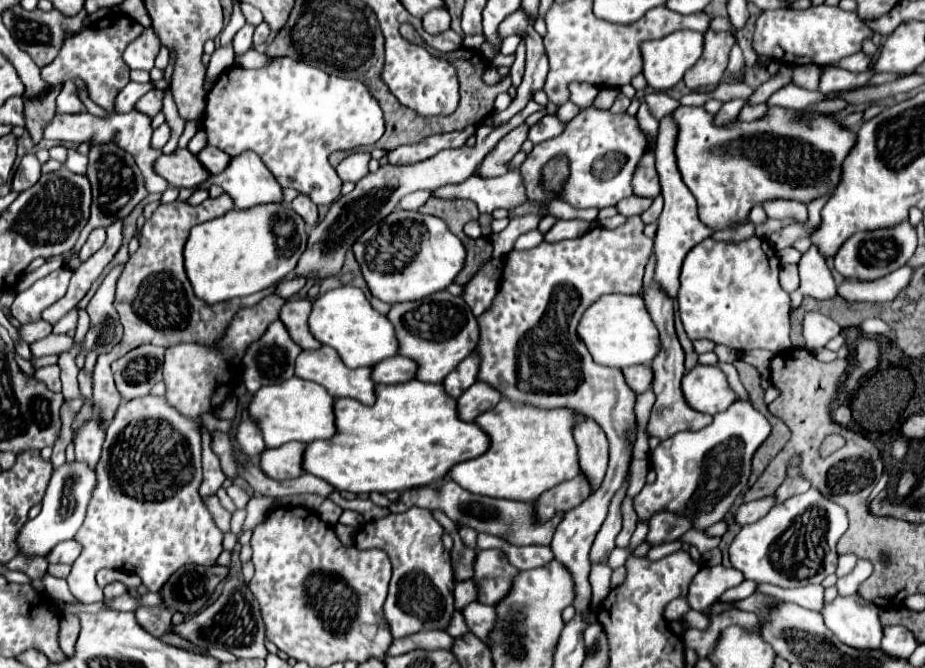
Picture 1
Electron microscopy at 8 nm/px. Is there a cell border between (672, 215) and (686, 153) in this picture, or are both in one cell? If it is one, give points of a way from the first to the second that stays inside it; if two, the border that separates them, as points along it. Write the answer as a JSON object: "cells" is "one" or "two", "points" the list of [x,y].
{"cells":"two","points":[[677,128],[674,148],[677,167],[681,172],[683,183],[689,188],[689,191],[691,191],[696,199],[700,220]]}

